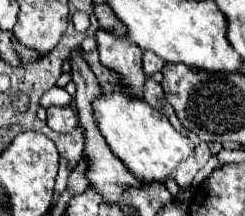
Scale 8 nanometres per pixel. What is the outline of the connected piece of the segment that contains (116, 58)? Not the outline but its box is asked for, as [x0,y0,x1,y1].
[95,29,145,97]

